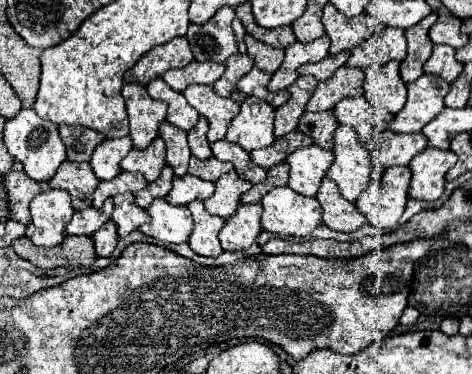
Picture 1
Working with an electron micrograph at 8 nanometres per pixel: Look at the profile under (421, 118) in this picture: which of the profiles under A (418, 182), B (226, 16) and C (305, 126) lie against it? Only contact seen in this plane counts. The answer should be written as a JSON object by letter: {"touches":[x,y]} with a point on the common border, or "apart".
{"A":"apart","B":"apart","C":"apart"}

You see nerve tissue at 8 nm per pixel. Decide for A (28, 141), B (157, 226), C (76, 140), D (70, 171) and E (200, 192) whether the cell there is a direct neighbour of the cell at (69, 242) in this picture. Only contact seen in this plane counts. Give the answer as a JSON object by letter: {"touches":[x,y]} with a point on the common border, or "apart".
{"A":"apart","B":"apart","C":"apart","D":"apart","E":"apart"}

